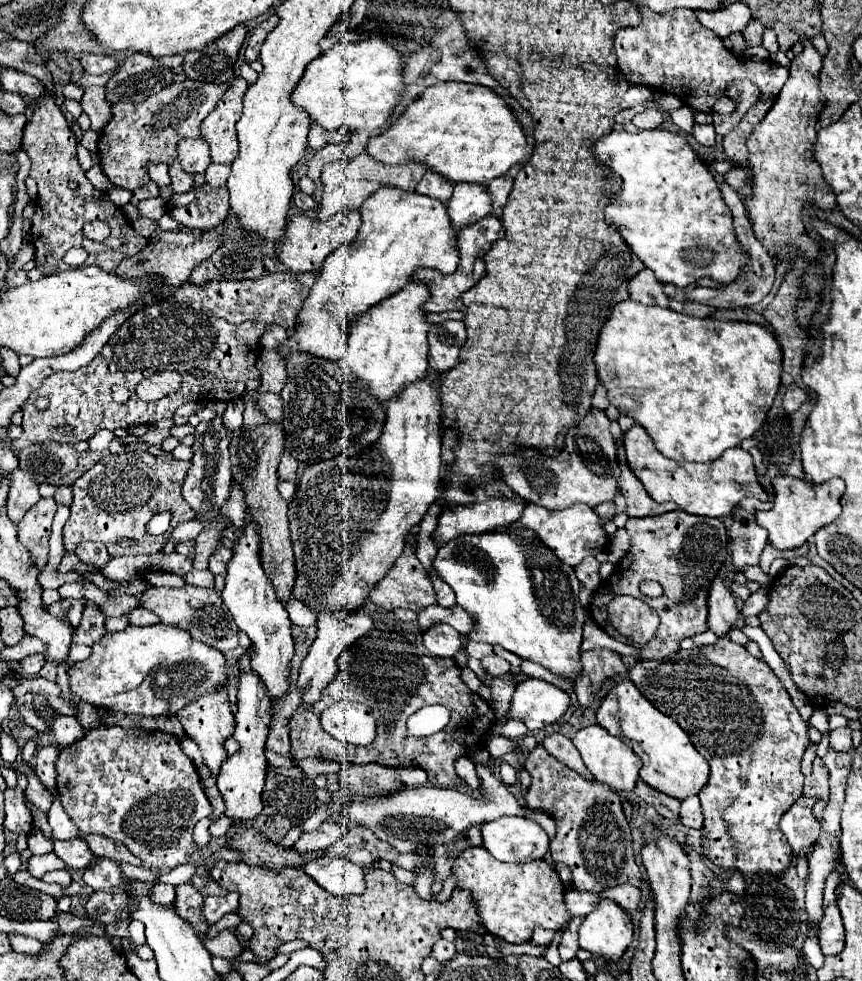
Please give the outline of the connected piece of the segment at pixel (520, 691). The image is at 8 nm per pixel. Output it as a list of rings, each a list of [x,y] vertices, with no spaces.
[[[524,680],[518,682],[512,708],[506,718],[522,720],[530,732],[542,730],[548,724],[554,724],[570,706],[570,696],[554,684],[544,680]]]

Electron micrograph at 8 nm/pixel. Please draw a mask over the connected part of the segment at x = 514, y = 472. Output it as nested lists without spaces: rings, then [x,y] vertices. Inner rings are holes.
[[[590,410],[578,428],[572,428],[566,436],[566,448],[554,458],[542,456],[538,450],[520,448],[516,454],[496,456],[496,464],[502,472],[502,480],[522,498],[548,510],[564,510],[578,502],[596,508],[604,502],[614,502],[618,488],[618,458],[610,434],[610,420],[600,410]]]

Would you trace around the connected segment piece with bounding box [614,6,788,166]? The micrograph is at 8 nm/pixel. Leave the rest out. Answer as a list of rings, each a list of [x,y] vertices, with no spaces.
[[[638,6],[638,10],[642,16],[640,26],[618,30],[614,40],[618,68],[632,84],[644,84],[666,94],[674,94],[682,100],[684,106],[698,112],[734,112],[736,104],[726,96],[726,88],[734,80],[754,80],[760,95],[758,102],[746,113],[754,114],[754,120],[742,120],[738,128],[734,128],[734,136],[724,138],[726,156],[732,162],[742,162],[740,166],[744,166],[748,160],[746,138],[774,106],[784,82],[788,80],[788,68],[772,60],[752,62],[748,58],[736,58],[724,48],[722,38],[718,38],[712,30],[704,28],[696,20],[692,10],[672,10],[668,14],[658,14],[644,6]]]

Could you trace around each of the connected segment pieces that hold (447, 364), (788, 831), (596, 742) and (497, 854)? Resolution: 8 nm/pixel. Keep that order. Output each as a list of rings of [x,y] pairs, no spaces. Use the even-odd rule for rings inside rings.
[[[448,320],[432,324],[428,330],[428,364],[430,370],[444,372],[458,362],[458,354],[466,342],[466,330],[462,322]]]
[[[802,796],[800,800],[796,800],[796,804],[792,804],[792,808],[780,820],[780,828],[786,834],[788,842],[792,844],[792,850],[796,856],[798,854],[808,856],[808,850],[812,850],[812,842],[816,842],[818,838],[820,822],[812,814],[814,802],[816,798]]]
[[[594,724],[594,726],[586,726],[582,730],[578,730],[572,738],[574,746],[578,748],[578,752],[582,754],[582,760],[586,764],[586,768],[594,774],[594,778],[602,784],[608,784],[612,790],[632,790],[636,780],[638,780],[638,770],[642,766],[640,756],[620,738],[610,736],[602,726]]]
[[[504,816],[482,824],[482,846],[500,862],[542,860],[550,840],[530,818]]]

